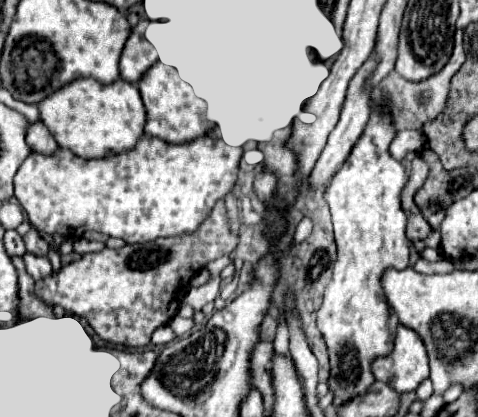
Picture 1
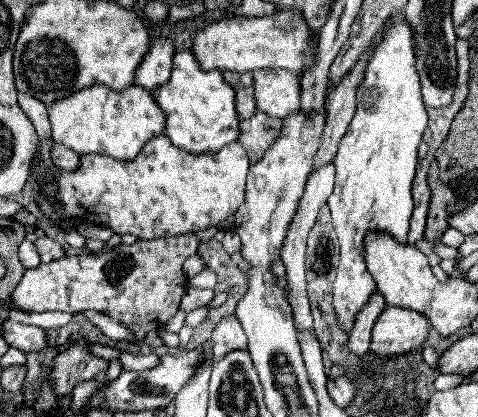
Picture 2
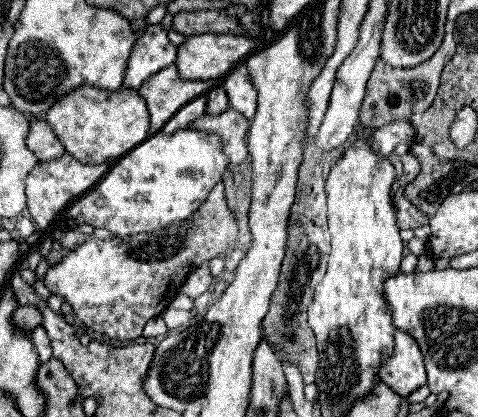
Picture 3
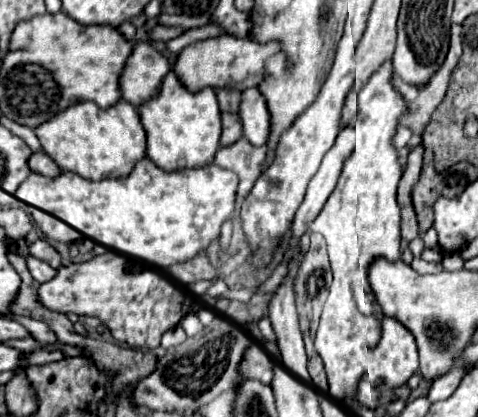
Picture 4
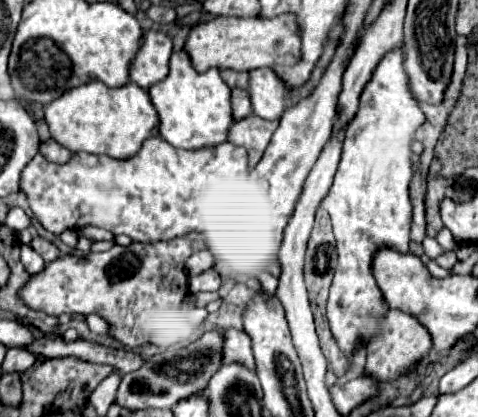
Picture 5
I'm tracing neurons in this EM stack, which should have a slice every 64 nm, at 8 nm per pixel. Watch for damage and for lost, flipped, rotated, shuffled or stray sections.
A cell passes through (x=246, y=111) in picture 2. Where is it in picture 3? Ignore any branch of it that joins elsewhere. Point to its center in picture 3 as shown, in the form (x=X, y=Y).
(x=217, y=100)

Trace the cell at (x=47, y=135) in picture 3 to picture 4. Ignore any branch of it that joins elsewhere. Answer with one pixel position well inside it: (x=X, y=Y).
(x=41, y=163)

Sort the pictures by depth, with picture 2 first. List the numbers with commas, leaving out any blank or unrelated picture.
2, 5, 4, 1, 3

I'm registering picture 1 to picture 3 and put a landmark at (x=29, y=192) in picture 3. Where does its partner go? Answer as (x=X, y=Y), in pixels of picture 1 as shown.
(x=18, y=181)

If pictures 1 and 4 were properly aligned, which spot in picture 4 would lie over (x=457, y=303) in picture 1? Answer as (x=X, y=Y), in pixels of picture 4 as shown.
(x=447, y=303)

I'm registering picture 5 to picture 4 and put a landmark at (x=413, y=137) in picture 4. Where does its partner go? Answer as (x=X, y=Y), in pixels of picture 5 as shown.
(x=420, y=142)

